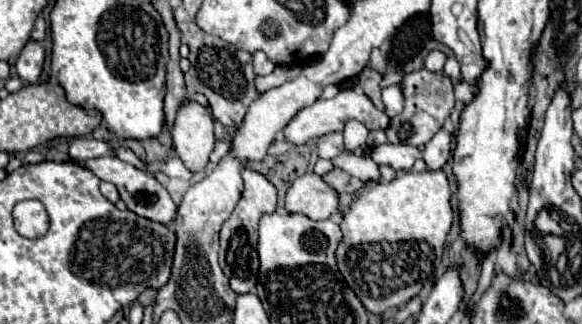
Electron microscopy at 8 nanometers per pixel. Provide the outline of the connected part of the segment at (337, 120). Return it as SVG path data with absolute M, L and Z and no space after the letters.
M340 89L340 93L332 99L318 99L310 107L304 107L302 111L296 113L296 117L286 125L284 135L290 143L294 145L304 145L312 143L318 137L324 137L334 131L344 131L344 125L348 121L360 121L368 129L386 129L390 117L384 111L378 111L372 103L372 99L362 91L362 89Z

